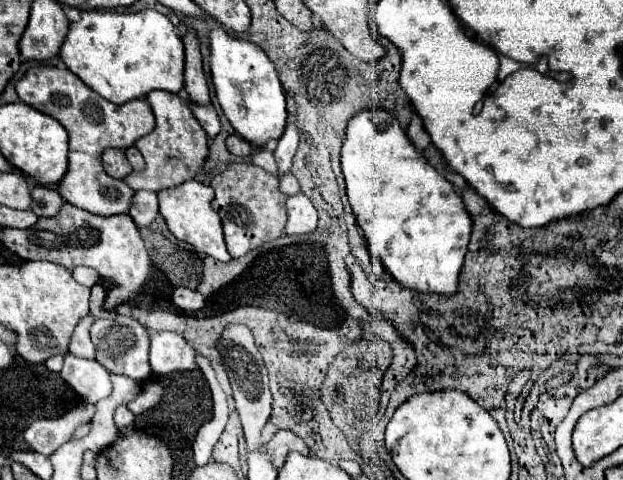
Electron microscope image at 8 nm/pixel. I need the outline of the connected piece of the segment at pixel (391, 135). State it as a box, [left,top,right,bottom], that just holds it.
[340,108,472,294]

